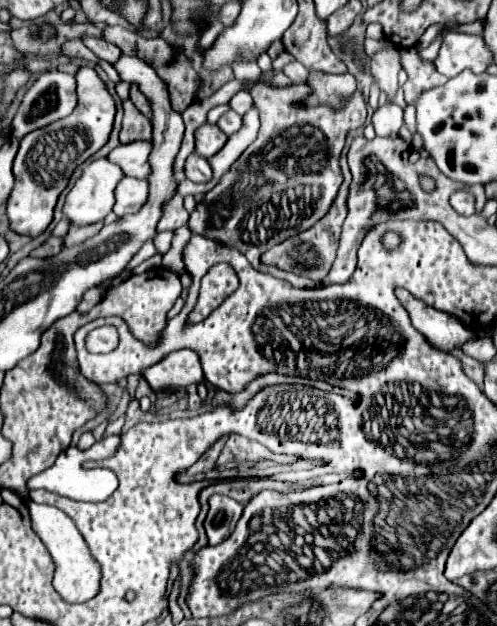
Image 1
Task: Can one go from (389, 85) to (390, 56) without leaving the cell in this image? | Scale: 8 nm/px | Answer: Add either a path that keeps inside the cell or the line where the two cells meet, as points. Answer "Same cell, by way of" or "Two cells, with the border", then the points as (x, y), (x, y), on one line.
Same cell, by way of (385, 71)

